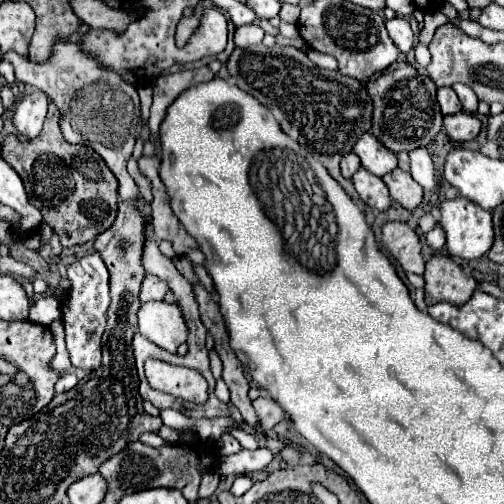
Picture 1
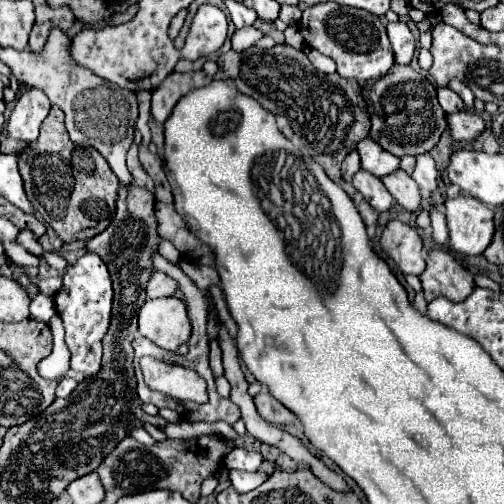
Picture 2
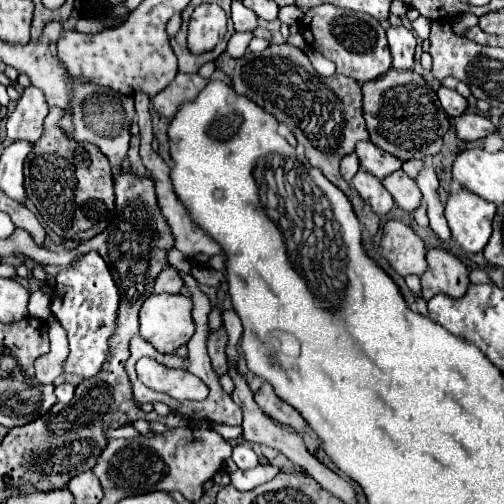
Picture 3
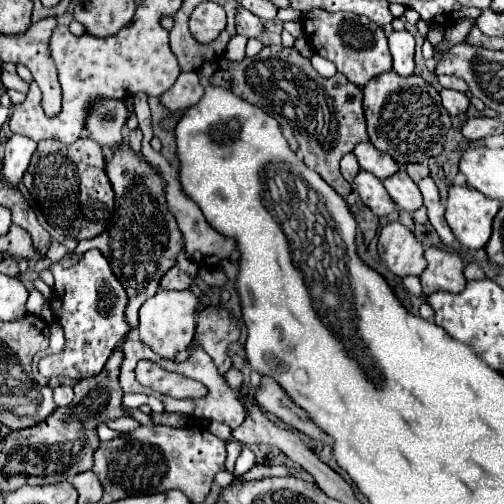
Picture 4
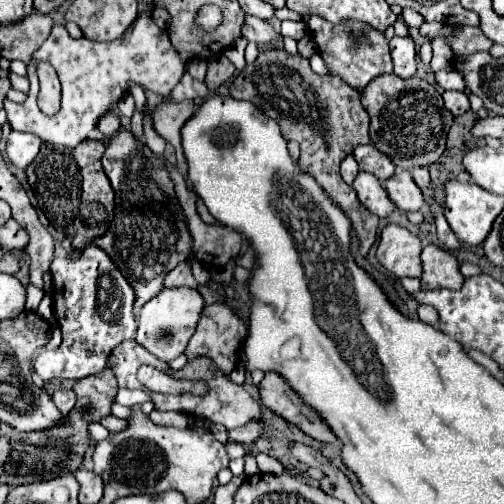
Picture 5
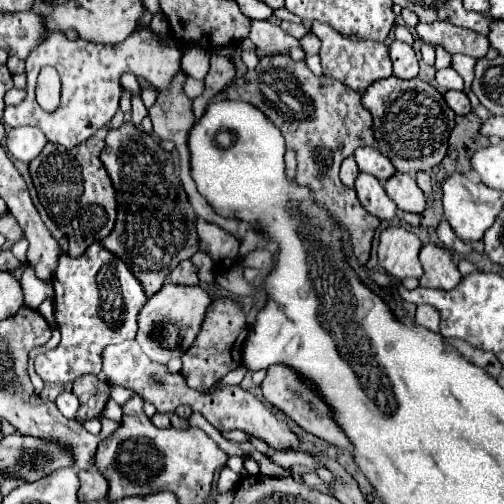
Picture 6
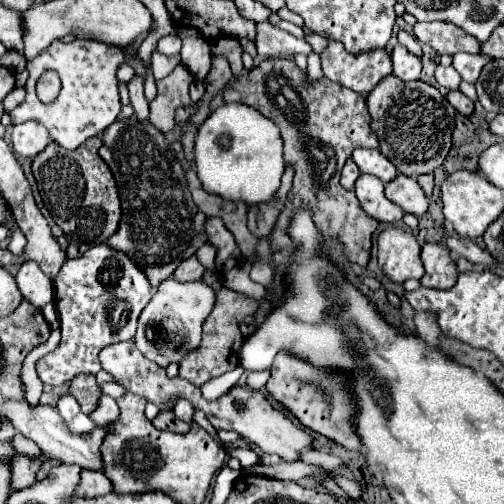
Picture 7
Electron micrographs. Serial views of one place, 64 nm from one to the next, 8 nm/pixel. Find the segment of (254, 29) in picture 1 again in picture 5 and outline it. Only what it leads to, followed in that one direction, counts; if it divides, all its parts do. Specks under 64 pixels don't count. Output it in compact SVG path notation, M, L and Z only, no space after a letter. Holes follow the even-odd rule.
M240 38L240 40L234 40L226 50L224 50L224 54L228 56L228 60L238 68L238 72L242 72L244 70L244 66L246 66L246 62L244 62L244 48L246 48L246 40L244 38Z

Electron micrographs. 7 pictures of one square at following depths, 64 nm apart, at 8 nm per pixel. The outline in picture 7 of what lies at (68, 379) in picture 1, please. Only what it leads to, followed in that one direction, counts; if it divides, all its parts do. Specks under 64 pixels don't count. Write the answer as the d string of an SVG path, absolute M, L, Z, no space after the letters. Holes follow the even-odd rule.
M66 394L66 396L60 396L60 400L58 400L58 412L60 412L60 416L66 420L66 422L70 422L78 412L80 412L80 406L76 404L76 398L74 396L70 396L70 394Z

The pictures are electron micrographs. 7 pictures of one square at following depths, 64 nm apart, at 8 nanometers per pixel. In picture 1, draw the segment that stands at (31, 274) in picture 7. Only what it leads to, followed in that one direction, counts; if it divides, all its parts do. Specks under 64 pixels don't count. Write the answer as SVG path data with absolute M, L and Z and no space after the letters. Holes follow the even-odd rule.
M38 298L30 306L28 320L36 322L36 324L46 324L46 326L50 326L52 320L60 320L60 302L58 302L58 298Z

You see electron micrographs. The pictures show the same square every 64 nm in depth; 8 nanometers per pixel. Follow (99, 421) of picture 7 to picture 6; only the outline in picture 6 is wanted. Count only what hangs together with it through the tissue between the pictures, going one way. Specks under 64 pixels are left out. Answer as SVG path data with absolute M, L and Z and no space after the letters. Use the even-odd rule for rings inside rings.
M110 398L108 402L106 402L106 406L104 406L104 410L102 410L102 414L100 414L100 418L110 418L110 420L120 420L120 416L122 416L122 408Z

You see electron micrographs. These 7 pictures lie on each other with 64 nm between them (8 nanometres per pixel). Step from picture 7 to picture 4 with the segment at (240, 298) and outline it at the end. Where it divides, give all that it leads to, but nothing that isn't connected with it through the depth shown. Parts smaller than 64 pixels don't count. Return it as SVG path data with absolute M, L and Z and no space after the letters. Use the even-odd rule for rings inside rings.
M208 306L198 312L198 328L194 344L198 344L218 366L222 374L232 368L228 346L240 338L238 320L220 306Z

